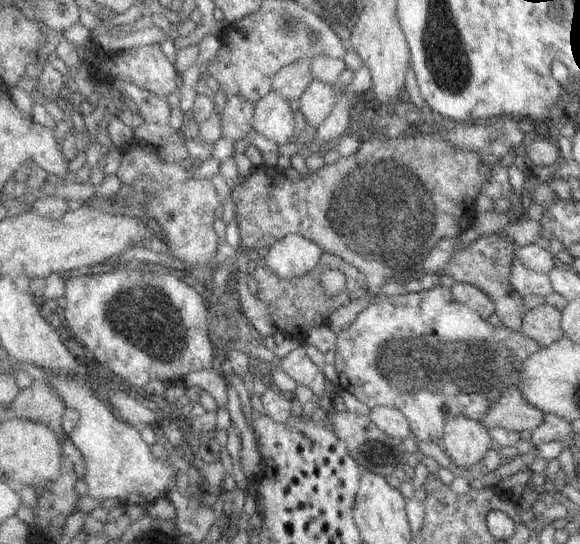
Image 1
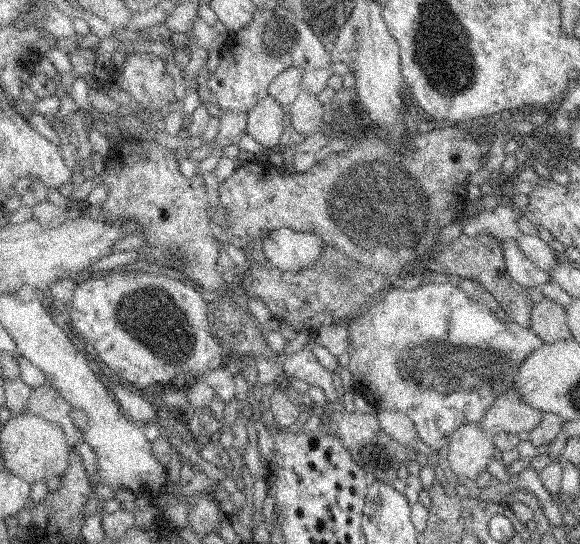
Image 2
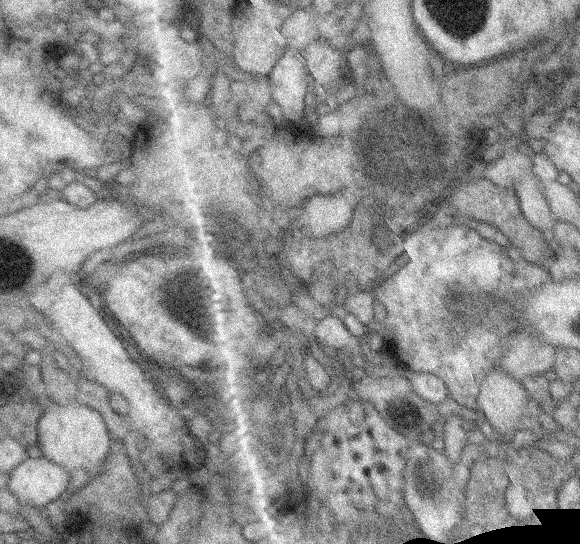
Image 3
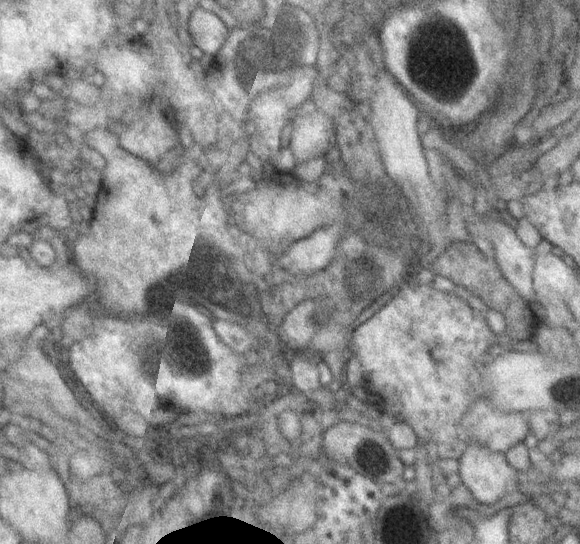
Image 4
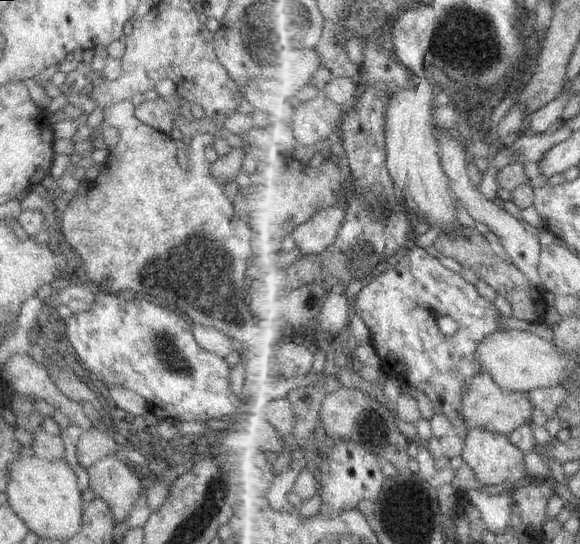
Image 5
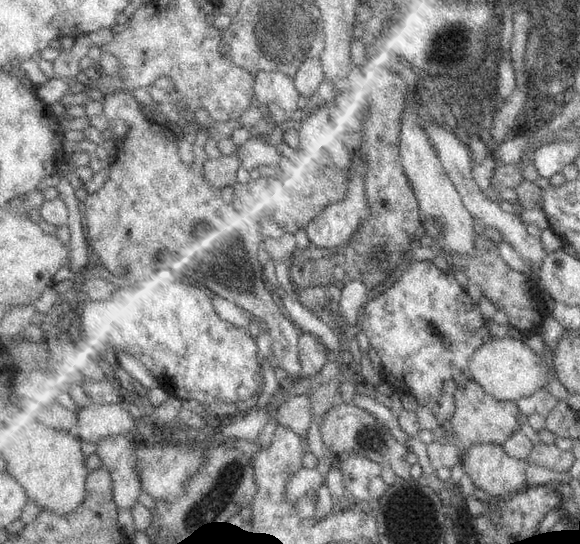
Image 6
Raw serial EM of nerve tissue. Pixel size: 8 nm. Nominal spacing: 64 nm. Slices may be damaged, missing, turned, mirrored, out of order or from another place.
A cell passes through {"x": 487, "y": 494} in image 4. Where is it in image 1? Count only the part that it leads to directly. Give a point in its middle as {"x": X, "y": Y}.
{"x": 468, "y": 440}

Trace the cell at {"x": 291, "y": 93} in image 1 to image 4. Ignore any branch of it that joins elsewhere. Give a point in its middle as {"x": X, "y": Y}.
{"x": 302, "y": 87}

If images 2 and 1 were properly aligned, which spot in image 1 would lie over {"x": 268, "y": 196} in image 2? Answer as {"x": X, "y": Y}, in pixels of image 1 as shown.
{"x": 280, "y": 202}

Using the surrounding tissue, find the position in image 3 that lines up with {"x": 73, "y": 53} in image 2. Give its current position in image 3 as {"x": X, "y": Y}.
{"x": 99, "y": 42}

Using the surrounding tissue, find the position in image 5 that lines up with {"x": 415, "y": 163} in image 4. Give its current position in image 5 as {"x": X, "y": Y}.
{"x": 423, "y": 142}

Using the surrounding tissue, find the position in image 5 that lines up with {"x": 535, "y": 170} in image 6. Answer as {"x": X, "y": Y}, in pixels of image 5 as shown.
{"x": 535, "y": 172}

